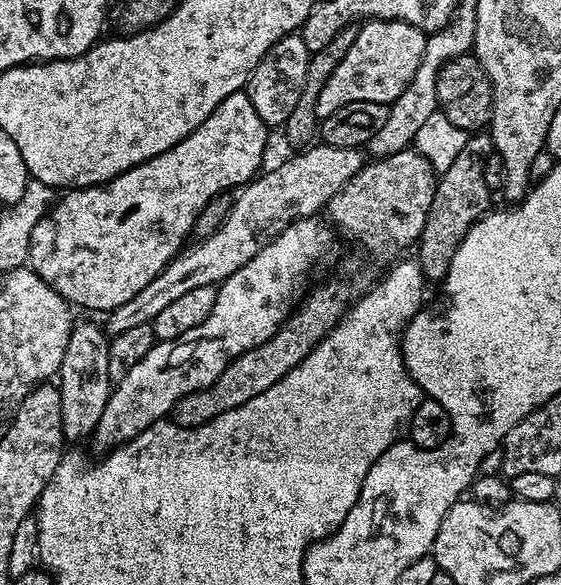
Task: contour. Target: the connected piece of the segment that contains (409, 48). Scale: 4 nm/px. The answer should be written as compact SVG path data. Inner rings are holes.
M367 21L360 26L355 43L332 71L319 91L318 118L339 111L347 103L383 103L389 105L409 88L411 79L425 54L426 34L406 21Z

